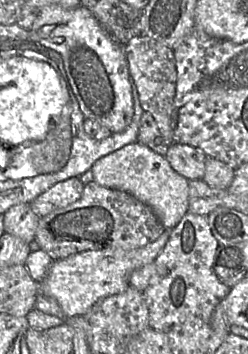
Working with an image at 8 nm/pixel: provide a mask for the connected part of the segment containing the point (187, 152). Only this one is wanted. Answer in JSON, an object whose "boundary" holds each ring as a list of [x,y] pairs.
{"boundary":[[[173,143],[165,158],[171,167],[187,180],[202,179],[207,155],[199,148],[188,144]]]}

